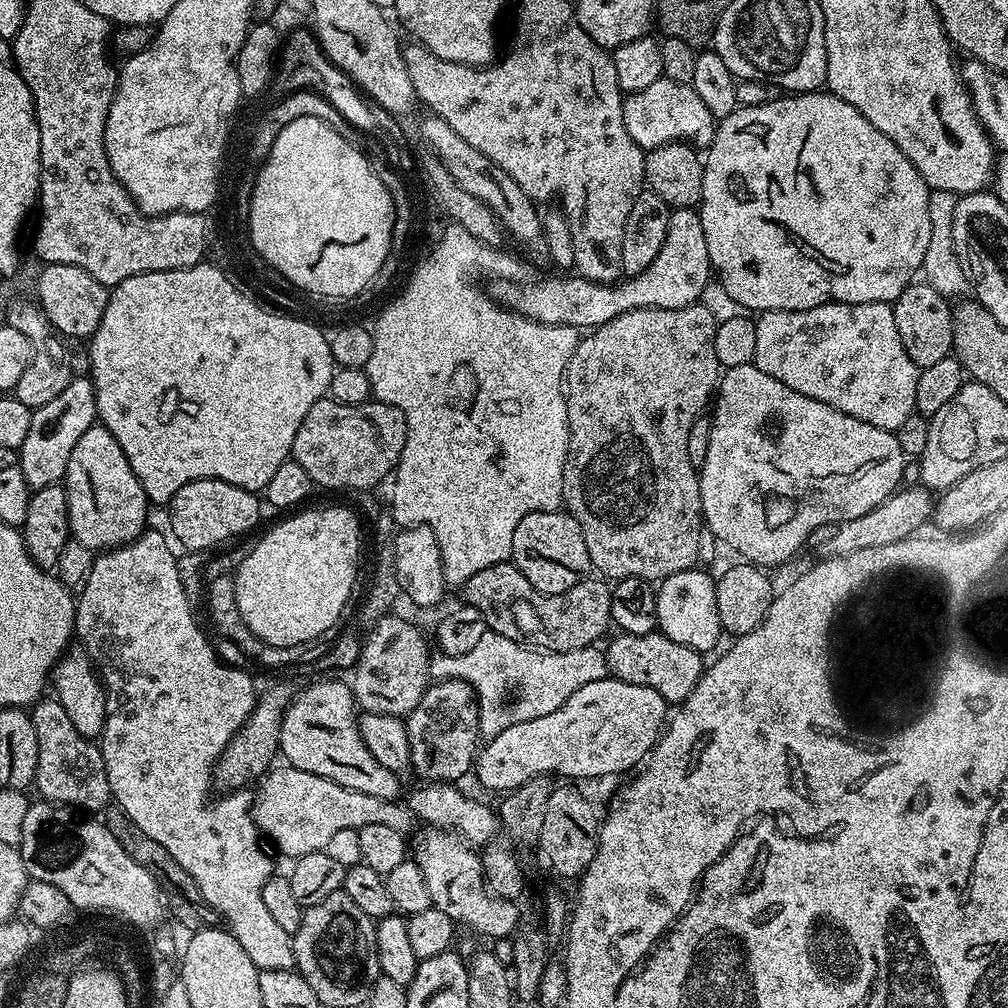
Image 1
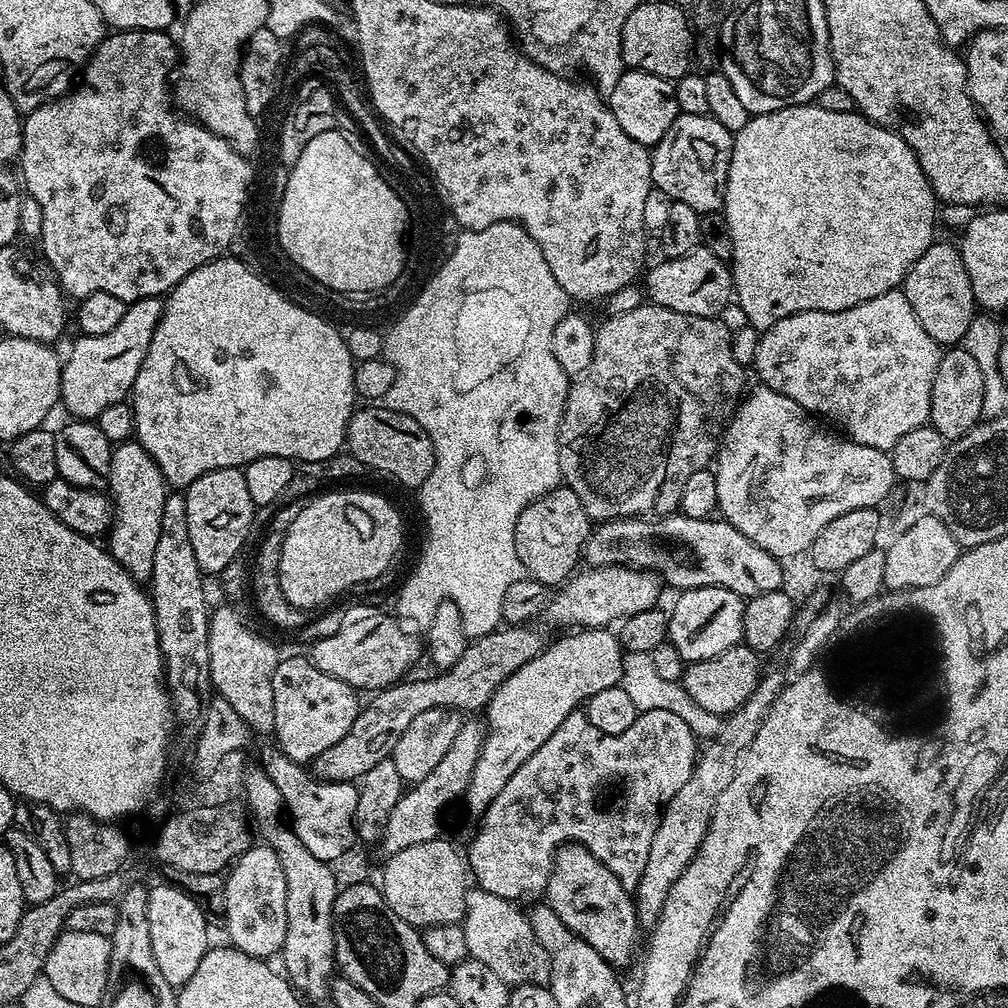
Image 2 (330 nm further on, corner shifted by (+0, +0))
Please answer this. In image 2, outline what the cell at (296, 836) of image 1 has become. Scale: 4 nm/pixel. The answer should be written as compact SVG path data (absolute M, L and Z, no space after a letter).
M471 887L466 894L466 910L462 927L466 934L466 946L471 959L483 962L489 970L494 970L502 982L510 986L517 984L543 984L547 985L552 978L550 958L542 948L541 937L531 929L529 917L524 912L520 913L515 903L506 898L498 898L498 894L490 894L478 887Z

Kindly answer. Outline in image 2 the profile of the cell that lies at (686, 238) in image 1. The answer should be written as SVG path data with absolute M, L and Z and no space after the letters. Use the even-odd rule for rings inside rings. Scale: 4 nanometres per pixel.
M695 248L685 256L661 259L652 269L647 269L642 284L649 301L682 314L719 317L720 311L733 299L732 270L725 261L719 260L710 249ZM645 279L645 280L644 280Z

